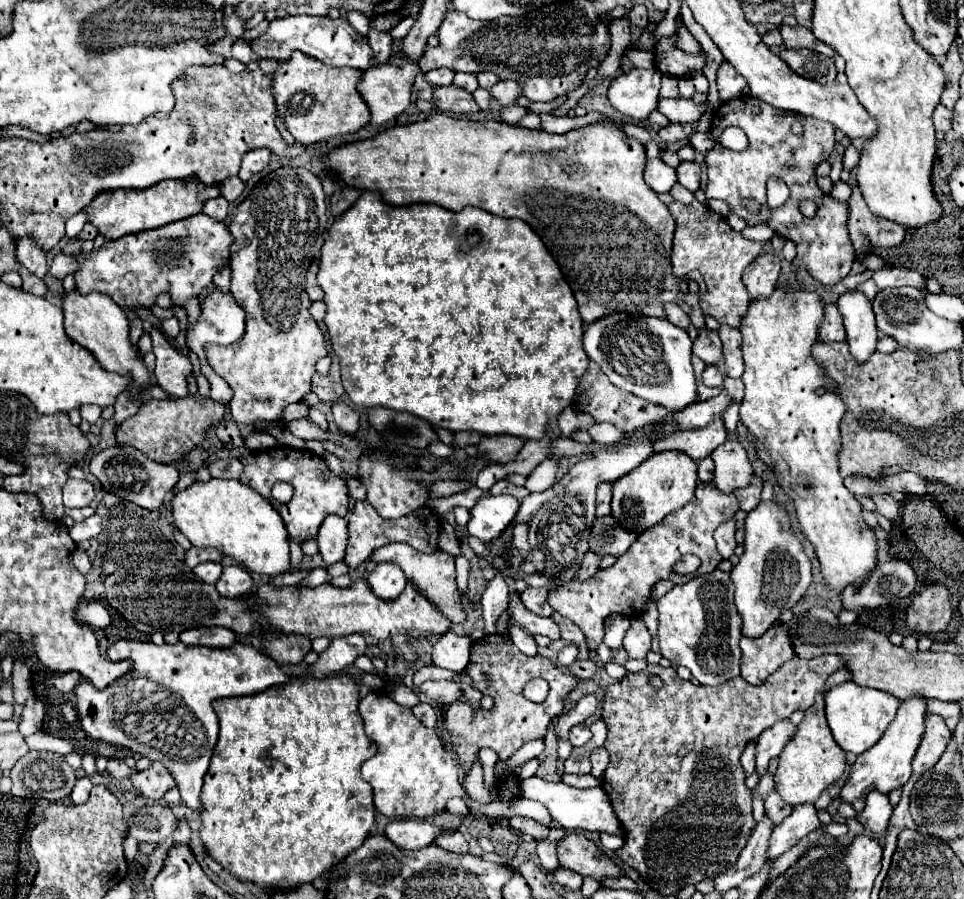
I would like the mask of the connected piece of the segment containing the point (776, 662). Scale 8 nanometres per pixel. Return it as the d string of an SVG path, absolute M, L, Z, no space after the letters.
M776 621L760 639L748 637L740 639L742 649L740 671L748 683L758 685L782 663L794 657L792 639L788 639L788 631L790 631L788 623Z

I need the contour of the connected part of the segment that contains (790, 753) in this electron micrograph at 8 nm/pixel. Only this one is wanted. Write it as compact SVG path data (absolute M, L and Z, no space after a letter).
M818 695L816 703L804 711L804 719L798 725L796 735L780 753L780 765L774 775L776 793L790 807L796 807L798 803L816 803L822 791L834 785L842 777L844 769L846 769L846 755L844 751L840 751L840 747L836 747L828 731L824 715L824 695Z

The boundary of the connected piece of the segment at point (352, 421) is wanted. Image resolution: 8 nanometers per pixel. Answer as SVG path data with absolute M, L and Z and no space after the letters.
M334 401L332 415L334 415L334 423L340 425L340 431L344 431L346 435L356 435L360 427L360 415L350 405L346 405L344 401Z

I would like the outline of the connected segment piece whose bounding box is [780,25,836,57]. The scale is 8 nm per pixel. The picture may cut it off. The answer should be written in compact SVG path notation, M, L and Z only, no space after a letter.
M782 25L780 27L780 33L784 37L784 45L790 47L790 49L800 49L800 47L806 47L806 49L812 49L816 53L824 53L828 57L834 57L836 51L832 47L828 47L826 43L818 41L810 29L802 27L802 25L796 25L796 27L788 27L788 25Z

